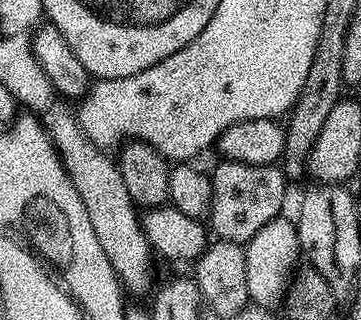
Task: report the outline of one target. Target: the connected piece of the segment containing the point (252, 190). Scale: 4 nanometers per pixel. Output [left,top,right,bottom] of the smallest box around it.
[207,160,287,246]

